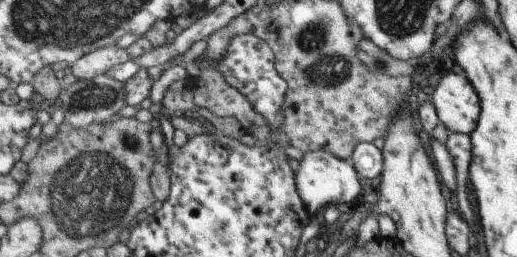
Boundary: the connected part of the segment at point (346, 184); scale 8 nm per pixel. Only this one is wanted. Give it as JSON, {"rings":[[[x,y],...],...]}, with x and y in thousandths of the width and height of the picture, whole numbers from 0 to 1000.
{"rings":[[[627,580],[586,603],[576,661],[571,673],[571,708],[584,782],[605,837],[623,825],[640,794],[677,794],[691,763],[698,763],[698,685],[679,619],[663,619]]]}

